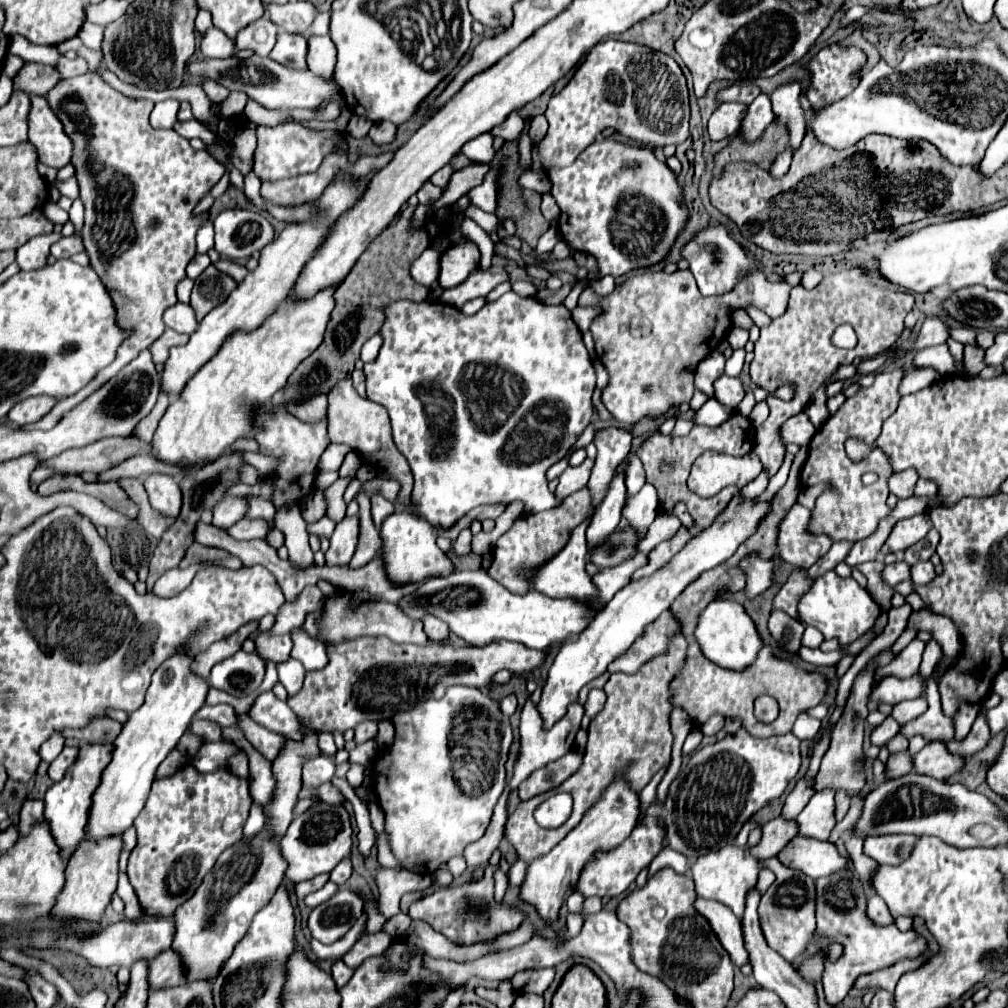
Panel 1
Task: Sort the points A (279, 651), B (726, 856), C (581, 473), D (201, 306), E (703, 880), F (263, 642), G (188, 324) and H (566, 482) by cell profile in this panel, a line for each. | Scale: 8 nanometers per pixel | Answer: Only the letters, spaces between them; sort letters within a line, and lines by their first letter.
A F
B E
C H
D
G

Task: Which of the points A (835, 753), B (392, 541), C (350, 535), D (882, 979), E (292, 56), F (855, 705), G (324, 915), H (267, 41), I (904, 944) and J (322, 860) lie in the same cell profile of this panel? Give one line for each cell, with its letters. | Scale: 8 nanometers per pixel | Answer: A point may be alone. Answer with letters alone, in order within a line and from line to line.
A F
B
C
D
E
G
H
I
J

